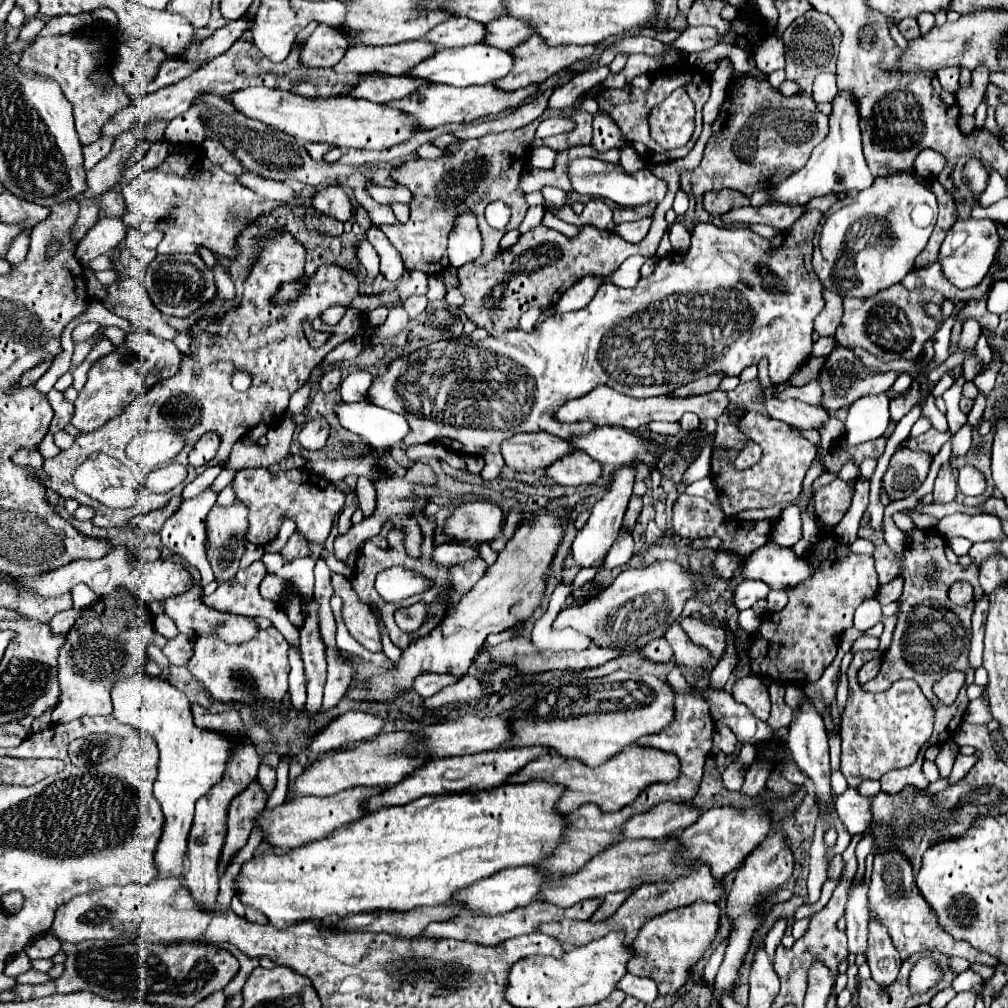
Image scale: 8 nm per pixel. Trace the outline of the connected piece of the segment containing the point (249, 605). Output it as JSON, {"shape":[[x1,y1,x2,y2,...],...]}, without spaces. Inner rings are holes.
{"shape":[[259,560,259,562,253,562,249,568,239,570,237,576,233,576,231,580,219,584,219,588,217,588,211,596,205,596,205,594,203,594,203,596,201,596,201,602,203,602,205,606,209,606,209,608,229,610,229,612,233,612,233,614,265,616,265,618,269,618,269,620,273,622,273,626,287,638,287,642,299,650,299,630,289,622,287,614,283,614,271,600,265,600,265,598,261,598,261,594,259,594,259,584,261,584,261,580,265,578,265,574,267,574,267,570,265,570,263,562,261,562,261,560]]}

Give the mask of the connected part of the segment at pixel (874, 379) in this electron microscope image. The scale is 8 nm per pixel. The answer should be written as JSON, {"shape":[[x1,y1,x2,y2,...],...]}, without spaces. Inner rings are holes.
{"shape":[[835,348,827,356,827,366,823,366,823,374,819,374,819,384,823,388,823,404,825,404,825,410,829,410,829,412,835,412,843,406,851,406,857,398,861,398,865,394,881,394,881,392,889,390,895,380,897,380,895,372,869,374,867,368,847,348]]}

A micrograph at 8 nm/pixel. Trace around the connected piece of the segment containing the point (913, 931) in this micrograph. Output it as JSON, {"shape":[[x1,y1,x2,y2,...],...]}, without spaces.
{"shape":[[887,850,887,852,875,854,871,884,869,884,869,908,871,908,873,918,877,918,877,922,887,928,893,946,901,954,901,960,907,960,915,952,923,952,923,950,935,952,937,950,947,956,965,958,971,964,997,964,999,962,999,960,995,960,993,954,981,952,981,950,969,946,967,942,955,940,951,934,947,934,939,926,937,914,927,904,927,900,921,896,921,892,915,884,913,864,899,850]]}

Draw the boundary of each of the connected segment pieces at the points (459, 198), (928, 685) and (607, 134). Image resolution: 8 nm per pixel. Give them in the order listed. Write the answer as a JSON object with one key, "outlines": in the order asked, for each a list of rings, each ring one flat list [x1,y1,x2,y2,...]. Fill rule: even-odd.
{"outlines":[[[539,120,515,132,501,132,501,134,493,132,475,140,453,142,447,146,447,156,443,158,435,158,435,160,413,158,401,164,399,168,391,170,393,182,409,188,413,194,413,200,409,204,411,216,405,224,379,226,379,230,383,230,383,234,397,248,407,270,421,270,425,274,441,274,447,268,447,262,449,262,447,238,449,238,451,228,455,226,457,216,461,216,465,210,473,210,473,214,477,216,479,230,485,244,483,258,479,258,477,264,493,258,495,248,505,232,493,230,485,222,483,212,489,202,505,200,511,204,511,210,513,210,507,230,515,230,525,218,529,204,525,202,525,194,519,188,519,180,521,180,523,168,527,166,527,150,537,146,537,138,535,138,537,126,539,126]],[[871,524,859,526,857,532,859,538,873,542,875,552,875,568,879,576,879,584,891,582,893,578,901,576,905,580,903,584,903,594,897,598,899,602,899,612,897,612,897,626,893,632,893,642,891,648,885,652,885,664,881,666,881,672,877,678,871,682,863,684,863,690,867,692,883,692,887,690,893,682,901,678,911,678,919,684,927,700,935,708,935,734,937,738,931,738,925,748,931,745,943,744,951,740,957,732,957,728,963,722,963,714,967,708,949,708,943,706,935,694,933,694,933,684,943,678,943,674,949,674,951,670,963,670,967,674,967,686,973,682,973,668,969,666,969,644,971,644,971,614,973,614,973,602,957,606,949,602,947,590,953,582,961,580,963,568,959,564,951,564,945,556,945,540,939,536,935,528,913,528,905,532,905,550,903,556,897,556,885,542,883,538,883,528,873,530],[935,562,937,566,937,576,933,580,925,578,927,574,927,564]],[[595,114,593,116,593,142,597,150,609,150,609,148,621,148,627,142,623,142,623,136,619,132,619,126,615,120,611,120,609,114]]]}

